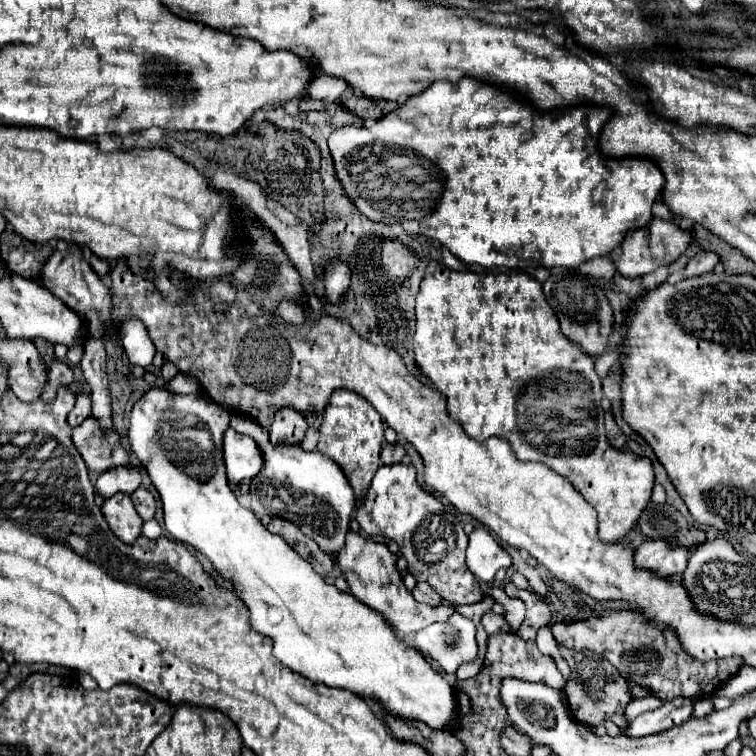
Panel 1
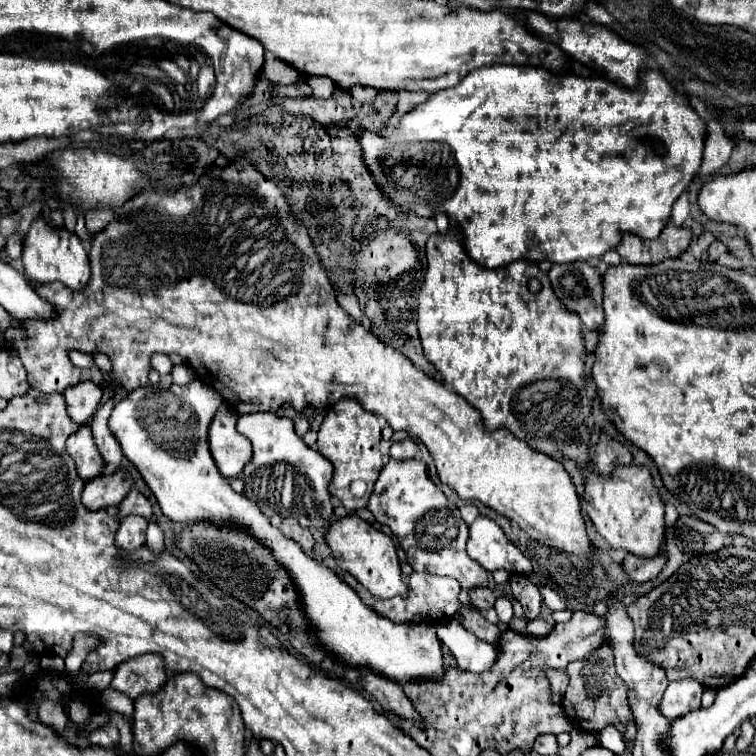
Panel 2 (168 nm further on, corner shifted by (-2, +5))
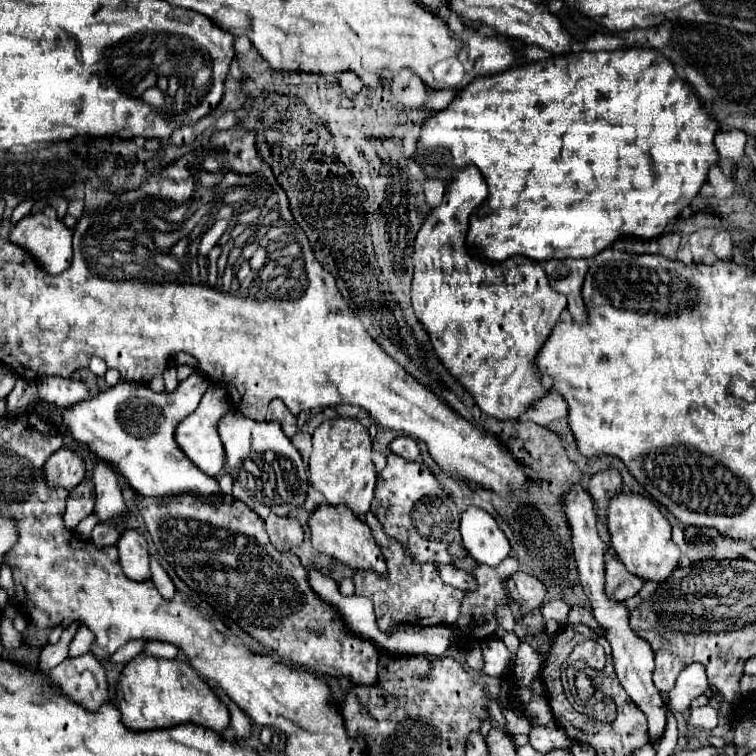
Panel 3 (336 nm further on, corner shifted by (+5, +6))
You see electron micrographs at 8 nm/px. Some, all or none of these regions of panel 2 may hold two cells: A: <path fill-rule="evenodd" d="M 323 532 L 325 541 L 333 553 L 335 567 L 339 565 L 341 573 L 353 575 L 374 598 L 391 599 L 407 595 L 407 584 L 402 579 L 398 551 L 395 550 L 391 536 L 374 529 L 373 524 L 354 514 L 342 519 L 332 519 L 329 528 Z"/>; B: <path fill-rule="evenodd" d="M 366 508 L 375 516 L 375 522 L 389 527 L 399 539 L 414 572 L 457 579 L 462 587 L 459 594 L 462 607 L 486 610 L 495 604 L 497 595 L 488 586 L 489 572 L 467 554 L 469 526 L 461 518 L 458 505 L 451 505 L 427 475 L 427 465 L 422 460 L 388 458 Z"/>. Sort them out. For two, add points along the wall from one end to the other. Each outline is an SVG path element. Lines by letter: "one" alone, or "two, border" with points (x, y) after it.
A: one
B: two, border (487, 586), (474, 586), (468, 592), (469, 600), (474, 608)

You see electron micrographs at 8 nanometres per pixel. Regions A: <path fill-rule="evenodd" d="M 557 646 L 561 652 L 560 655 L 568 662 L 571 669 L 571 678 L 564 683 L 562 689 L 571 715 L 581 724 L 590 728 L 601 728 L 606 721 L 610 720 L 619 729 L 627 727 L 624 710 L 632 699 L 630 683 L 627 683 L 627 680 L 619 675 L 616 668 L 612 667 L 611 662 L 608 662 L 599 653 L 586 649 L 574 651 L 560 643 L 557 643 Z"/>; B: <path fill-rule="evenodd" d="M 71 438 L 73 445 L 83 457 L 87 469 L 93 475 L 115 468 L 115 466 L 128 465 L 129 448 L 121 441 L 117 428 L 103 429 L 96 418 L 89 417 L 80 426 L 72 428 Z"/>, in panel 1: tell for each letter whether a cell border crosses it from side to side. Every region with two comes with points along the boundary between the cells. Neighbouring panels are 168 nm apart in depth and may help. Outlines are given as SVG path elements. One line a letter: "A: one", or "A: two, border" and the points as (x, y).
A: one
B: one

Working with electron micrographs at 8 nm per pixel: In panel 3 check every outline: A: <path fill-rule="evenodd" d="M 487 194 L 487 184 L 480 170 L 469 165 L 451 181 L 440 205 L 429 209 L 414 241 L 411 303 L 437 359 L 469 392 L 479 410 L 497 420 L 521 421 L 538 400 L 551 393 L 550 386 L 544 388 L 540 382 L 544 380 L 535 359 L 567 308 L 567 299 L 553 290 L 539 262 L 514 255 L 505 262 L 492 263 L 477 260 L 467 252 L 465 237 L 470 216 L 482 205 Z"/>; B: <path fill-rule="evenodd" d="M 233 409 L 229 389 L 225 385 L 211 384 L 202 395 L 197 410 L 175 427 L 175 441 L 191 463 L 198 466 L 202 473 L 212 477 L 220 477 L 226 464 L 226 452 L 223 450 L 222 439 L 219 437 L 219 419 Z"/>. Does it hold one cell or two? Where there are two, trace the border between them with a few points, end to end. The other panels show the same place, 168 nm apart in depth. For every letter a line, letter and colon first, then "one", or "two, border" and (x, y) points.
A: one
B: one

